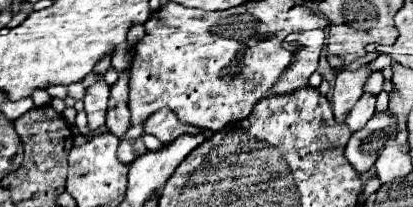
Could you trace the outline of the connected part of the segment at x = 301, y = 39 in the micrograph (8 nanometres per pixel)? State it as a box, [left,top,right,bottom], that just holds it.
[273,29,325,93]

